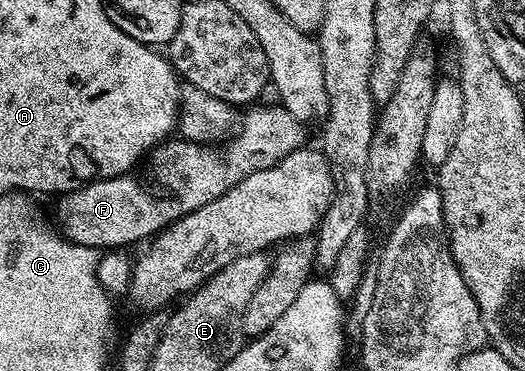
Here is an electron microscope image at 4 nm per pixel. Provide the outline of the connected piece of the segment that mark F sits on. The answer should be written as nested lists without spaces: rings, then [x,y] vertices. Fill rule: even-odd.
[[[279,105],[260,106],[253,106],[249,110],[253,111],[245,117],[240,132],[238,132],[238,127],[235,134],[223,144],[225,147],[221,151],[212,151],[216,149],[202,143],[192,143],[183,137],[172,137],[148,152],[142,163],[144,176],[137,181],[136,187],[132,187],[133,176],[131,174],[116,175],[113,179],[96,179],[92,183],[84,184],[77,191],[70,191],[59,196],[55,200],[57,219],[55,222],[58,224],[59,230],[72,243],[97,249],[124,249],[120,247],[128,247],[131,243],[142,242],[141,244],[143,244],[159,235],[170,224],[202,209],[202,205],[222,197],[230,189],[234,189],[234,185],[238,185],[238,181],[242,181],[250,173],[270,169],[275,163],[297,151],[305,142],[305,124],[301,120],[293,119],[292,114],[285,107]]]

